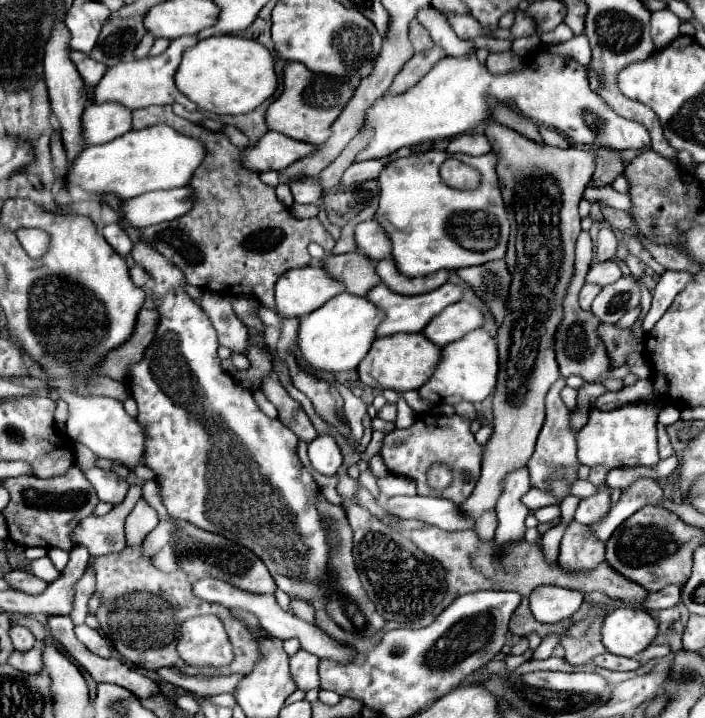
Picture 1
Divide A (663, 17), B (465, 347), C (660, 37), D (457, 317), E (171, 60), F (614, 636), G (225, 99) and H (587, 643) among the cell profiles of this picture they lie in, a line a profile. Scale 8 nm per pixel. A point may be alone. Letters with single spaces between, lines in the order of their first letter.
A C
B
D
E
F
G
H

